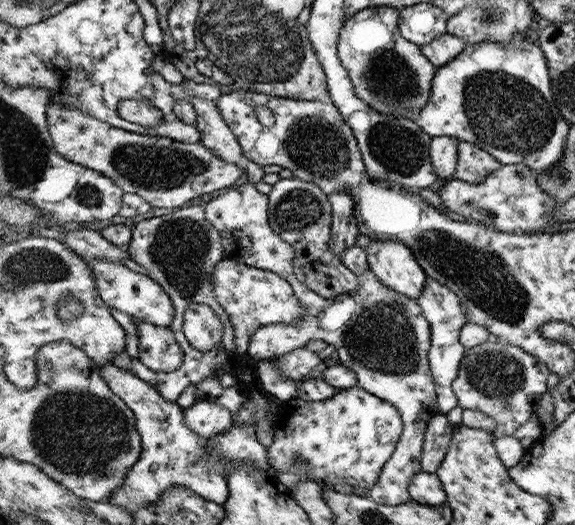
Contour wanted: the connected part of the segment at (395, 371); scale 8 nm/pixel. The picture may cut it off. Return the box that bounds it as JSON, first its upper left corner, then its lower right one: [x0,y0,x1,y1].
[247,268,441,505]

